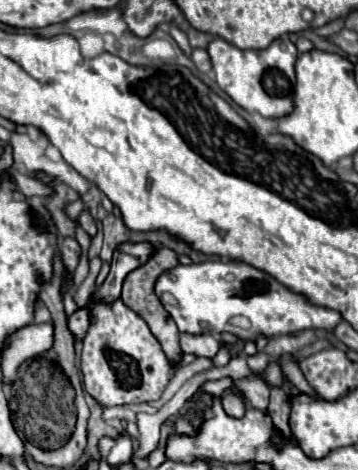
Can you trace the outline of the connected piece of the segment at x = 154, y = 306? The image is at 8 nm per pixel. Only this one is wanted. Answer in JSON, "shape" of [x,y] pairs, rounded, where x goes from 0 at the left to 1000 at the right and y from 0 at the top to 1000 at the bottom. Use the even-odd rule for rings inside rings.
{"shape":[[[466,526],[433,530],[427,547],[422,547],[405,564],[394,564],[388,572],[377,572],[377,577],[366,577],[366,581],[355,585],[355,594],[349,594],[349,602],[344,602],[338,636],[344,636],[344,645],[349,645],[355,653],[366,653],[377,666],[388,666],[388,670],[411,683],[422,709],[427,709],[427,713],[439,717],[439,726],[450,730],[461,755],[466,755],[478,768],[494,768],[500,755],[506,755],[506,743],[500,743],[500,700],[494,700],[489,683],[472,674],[472,666],[461,666],[461,657],[450,653],[450,645],[439,640],[439,628],[427,623],[427,598],[433,598],[461,572],[478,572],[483,564],[494,564],[494,543],[489,543],[489,534],[478,534],[478,530],[466,530]]]}

